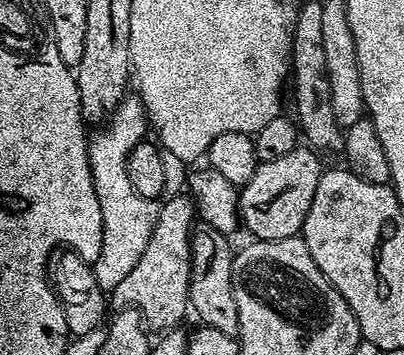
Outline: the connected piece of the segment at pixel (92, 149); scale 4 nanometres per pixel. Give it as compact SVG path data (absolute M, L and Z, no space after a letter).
M135 96L124 97L110 111L105 125L96 130L99 131L96 134L94 131L87 143L87 155L93 176L93 188L97 192L97 204L101 204L103 235L101 236L101 248L94 255L93 265L97 284L104 292L110 292L117 288L117 284L121 284L121 280L125 280L125 276L129 276L129 272L133 272L137 260L141 260L141 255L149 245L149 236L153 236L153 224L157 224L160 203L156 199L141 196L141 192L137 192L137 188L133 188L133 183L129 180L129 168L127 167L129 152L133 152L133 148L137 148L137 144L144 141L149 134L149 119L142 101Z

